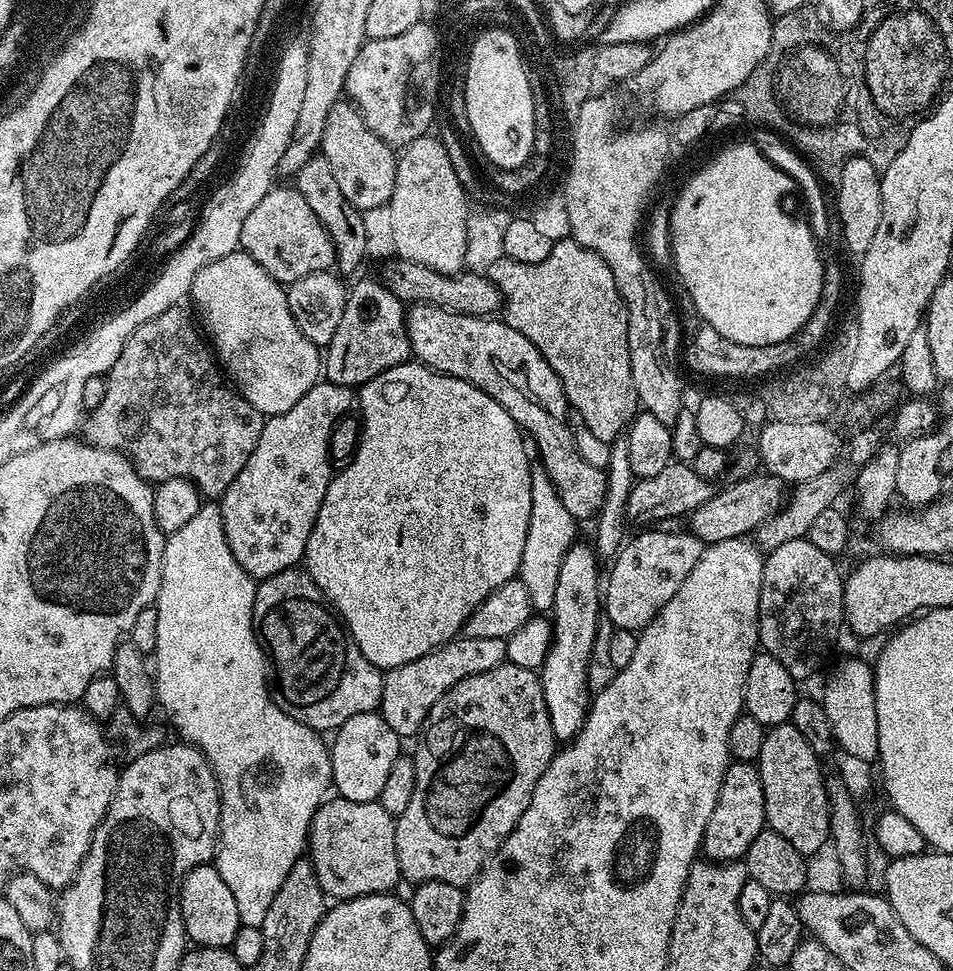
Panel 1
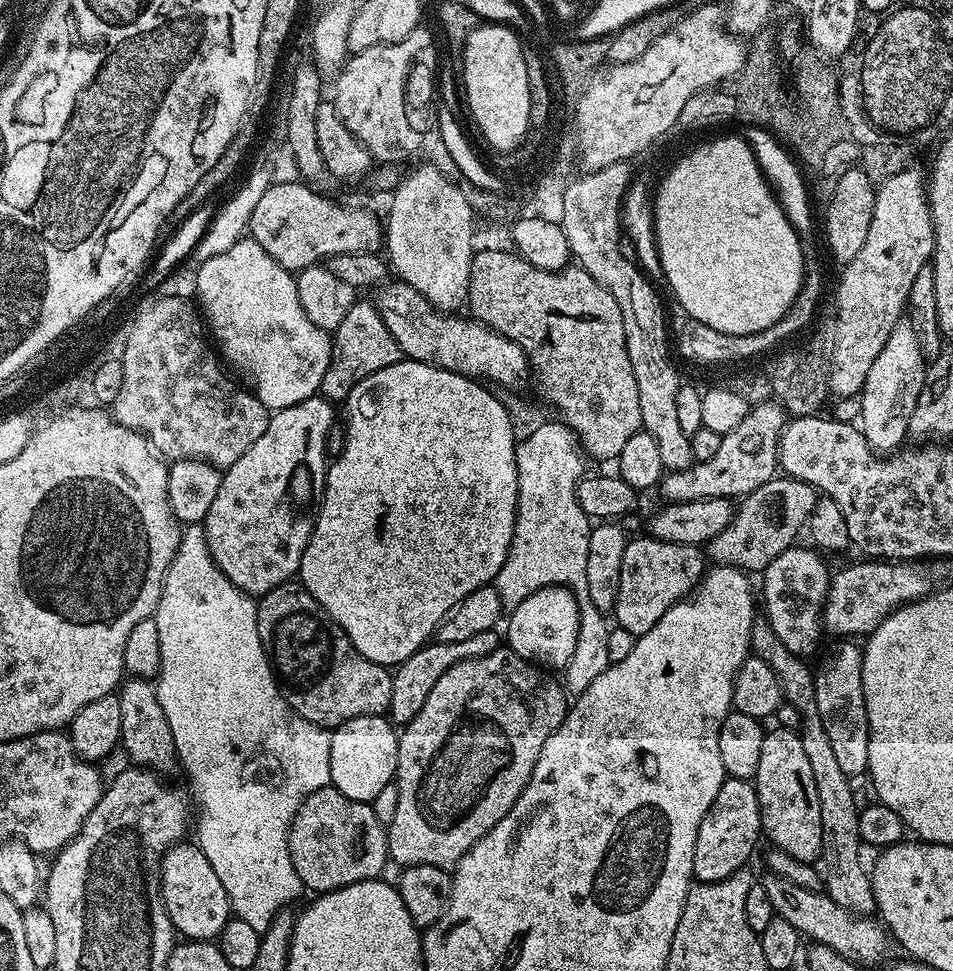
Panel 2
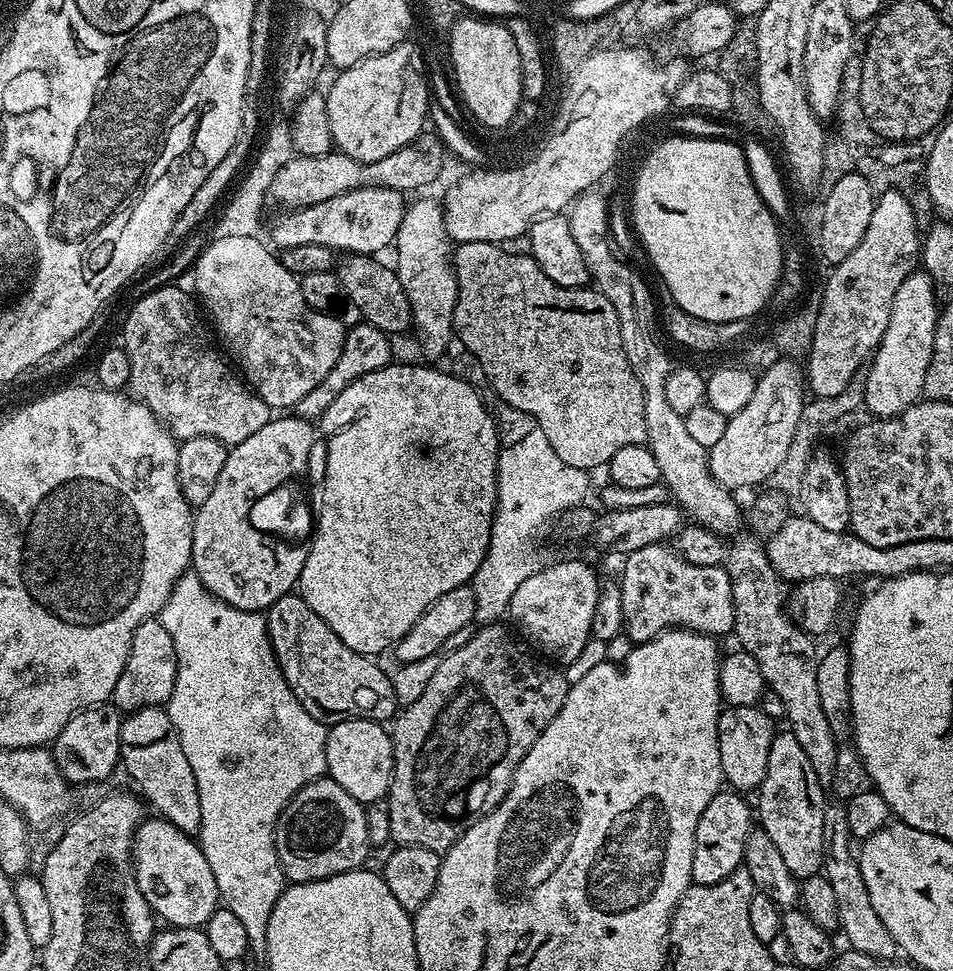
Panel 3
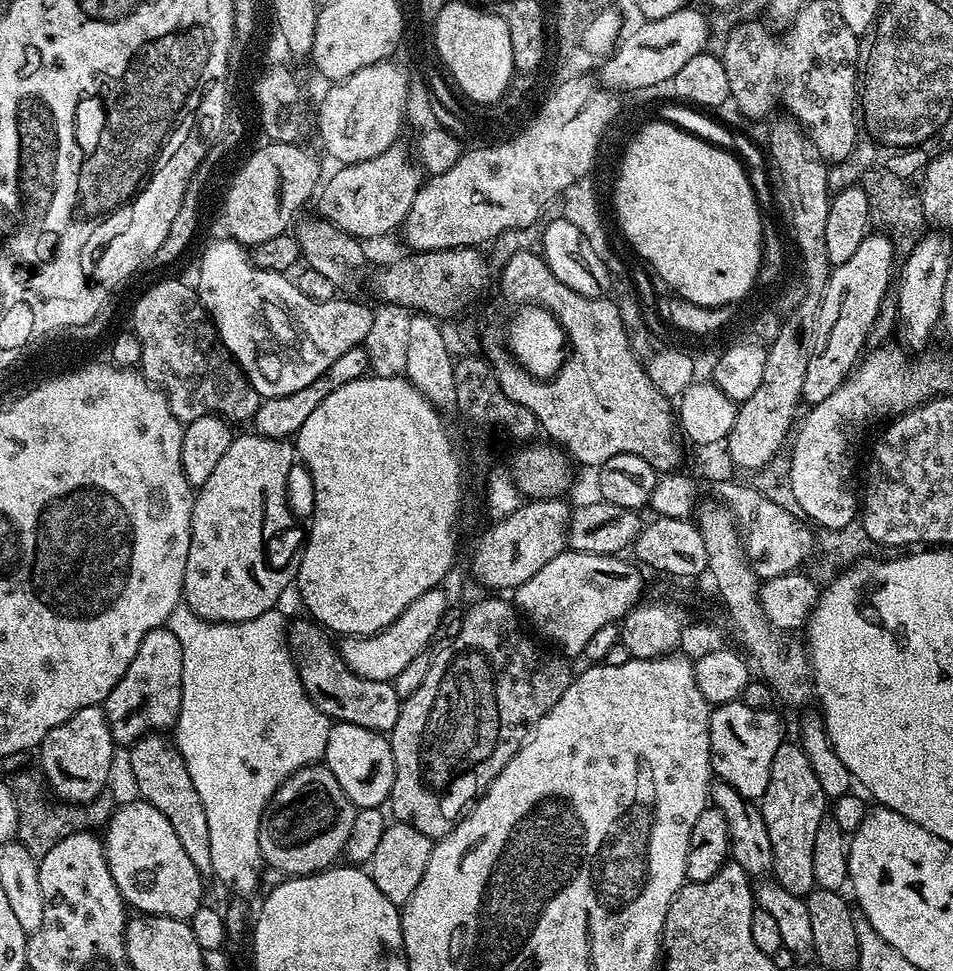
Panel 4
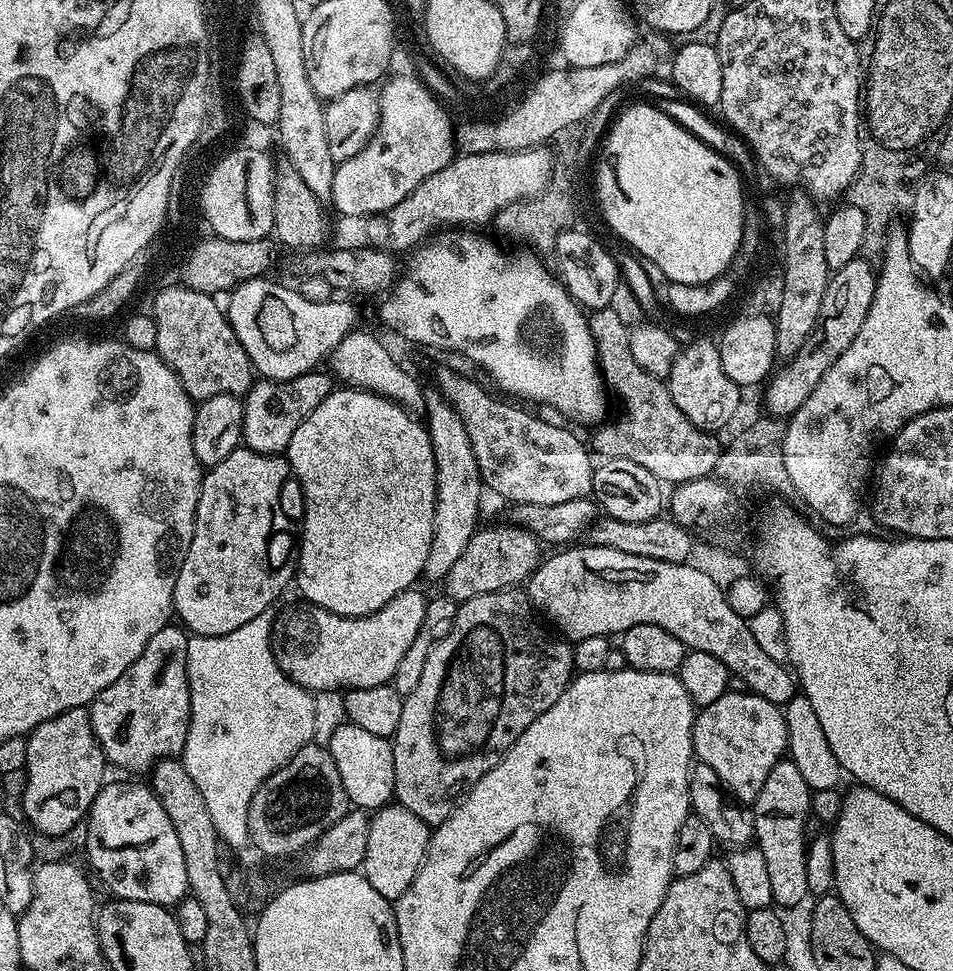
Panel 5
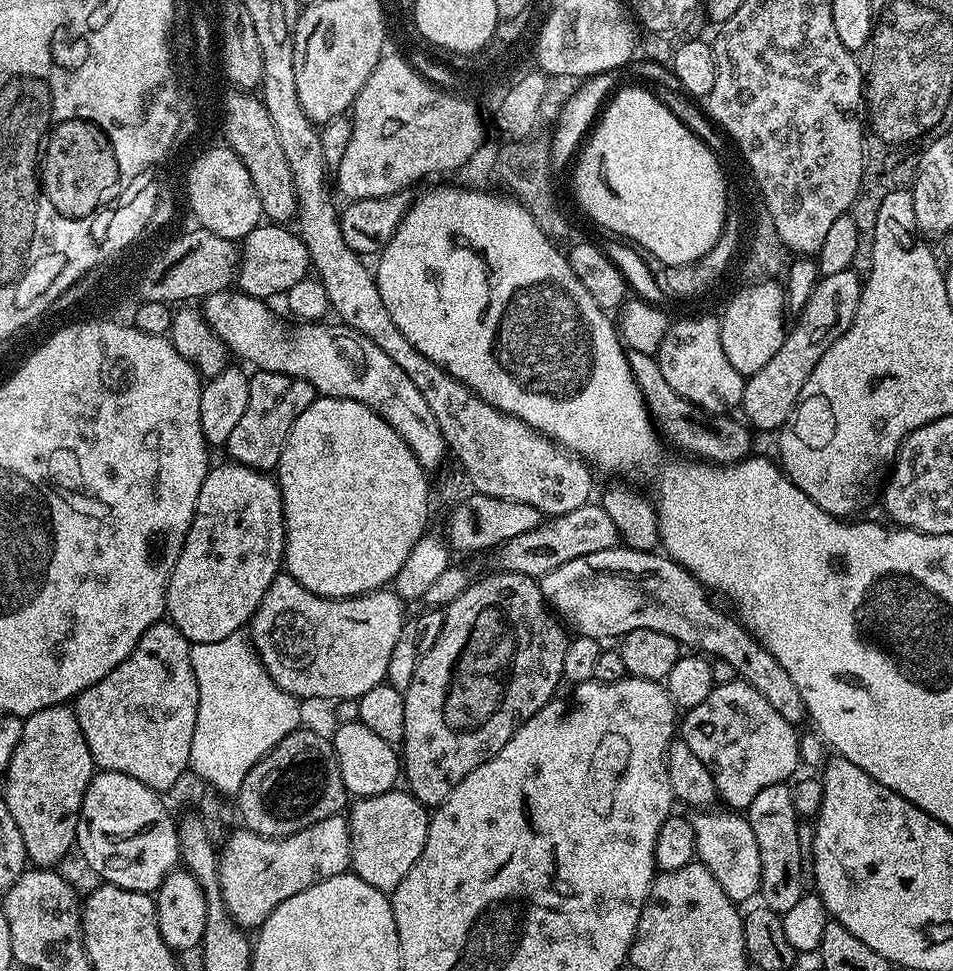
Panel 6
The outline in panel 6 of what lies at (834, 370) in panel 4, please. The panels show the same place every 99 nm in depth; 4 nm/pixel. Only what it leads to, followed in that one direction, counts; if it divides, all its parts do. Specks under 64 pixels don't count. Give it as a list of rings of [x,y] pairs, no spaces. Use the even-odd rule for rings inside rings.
[[[851,270],[817,279],[806,306],[795,317],[796,325],[787,329],[782,346],[778,346],[778,354],[744,381],[743,419],[756,432],[775,432],[792,416],[800,401],[802,386],[806,386],[806,378],[810,378],[814,366],[818,366],[818,358],[822,358],[854,322],[861,287],[861,277]]]

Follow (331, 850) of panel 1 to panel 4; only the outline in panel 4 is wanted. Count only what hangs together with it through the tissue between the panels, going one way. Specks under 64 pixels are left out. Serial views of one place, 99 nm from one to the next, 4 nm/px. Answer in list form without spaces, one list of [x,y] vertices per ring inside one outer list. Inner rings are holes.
[[[320,762],[307,764],[278,786],[262,814],[258,842],[265,865],[277,868],[288,878],[312,876],[333,867],[339,861],[336,859],[345,855],[357,811],[327,766]]]

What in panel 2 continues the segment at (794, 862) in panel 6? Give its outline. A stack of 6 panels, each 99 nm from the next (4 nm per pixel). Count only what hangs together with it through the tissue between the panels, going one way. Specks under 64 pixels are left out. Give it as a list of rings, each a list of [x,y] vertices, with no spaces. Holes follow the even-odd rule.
[[[779,726],[765,731],[762,755],[758,758],[758,770],[754,777],[760,826],[765,837],[773,840],[777,849],[785,851],[802,863],[812,864],[821,859],[824,851],[822,838],[822,810],[818,810],[818,790],[814,786],[814,774],[810,770],[810,758],[802,746],[800,732]]]

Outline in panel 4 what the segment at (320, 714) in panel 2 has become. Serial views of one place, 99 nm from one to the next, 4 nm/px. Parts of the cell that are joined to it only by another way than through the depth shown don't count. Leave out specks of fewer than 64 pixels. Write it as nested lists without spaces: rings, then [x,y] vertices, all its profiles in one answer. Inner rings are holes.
[[[303,619],[291,621],[288,629],[288,647],[294,650],[298,657],[302,686],[310,702],[314,702],[314,706],[318,706],[318,710],[322,710],[322,714],[326,714],[333,722],[366,726],[366,730],[391,734],[394,722],[398,722],[402,703],[395,687],[387,680],[362,678],[354,670],[350,670],[334,647],[333,637],[315,620]]]

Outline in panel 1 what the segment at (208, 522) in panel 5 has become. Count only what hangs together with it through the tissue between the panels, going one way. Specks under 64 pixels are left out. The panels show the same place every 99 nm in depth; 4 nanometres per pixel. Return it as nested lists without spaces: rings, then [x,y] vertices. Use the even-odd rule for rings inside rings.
[[[317,382],[288,412],[269,416],[258,434],[254,454],[238,470],[238,478],[219,497],[222,526],[230,554],[259,582],[303,561],[306,542],[314,530],[322,498],[326,498],[334,467],[328,461],[332,427],[354,408],[353,389]]]

